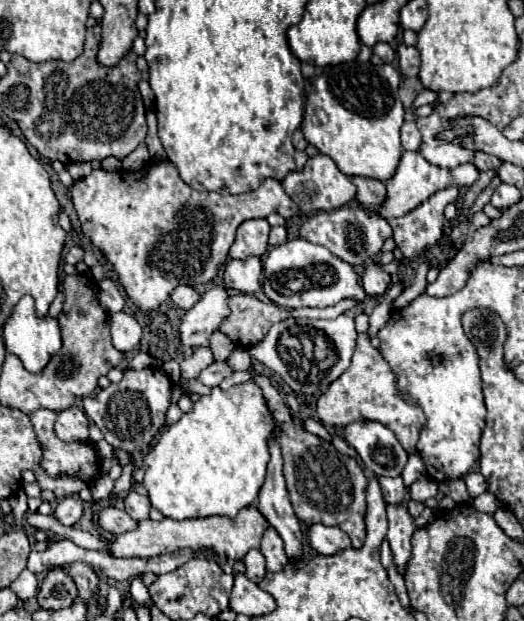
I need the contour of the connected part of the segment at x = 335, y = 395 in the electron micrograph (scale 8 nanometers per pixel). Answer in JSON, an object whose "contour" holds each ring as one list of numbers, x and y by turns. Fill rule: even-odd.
{"contour":[[359,333,357,349,353,353,349,369,339,379,335,379,319,397,317,415,323,425,331,427,347,427,355,421,379,421,395,433,407,453,415,451,419,433,427,421,423,409,419,409,419,405,415,405,411,399,397,391,397,377,393,369,389,369,383,355,371,345,367,333]]}

